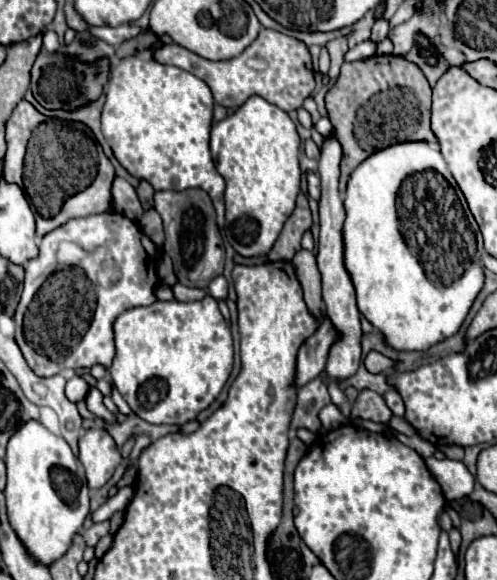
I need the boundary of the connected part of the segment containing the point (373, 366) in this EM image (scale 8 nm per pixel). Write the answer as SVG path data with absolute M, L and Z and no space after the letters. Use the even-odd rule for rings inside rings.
M370 351L364 359L364 365L370 373L388 373L396 365L396 361L392 361L390 357L384 357L378 351Z

